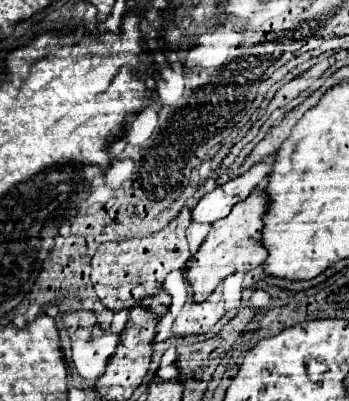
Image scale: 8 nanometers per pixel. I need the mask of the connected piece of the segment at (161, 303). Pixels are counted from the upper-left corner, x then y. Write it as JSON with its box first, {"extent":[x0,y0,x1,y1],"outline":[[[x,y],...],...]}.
{"extent":[149,289,171,315],"outline":[[[159,289],[159,291],[157,291],[155,295],[151,295],[149,299],[151,299],[151,309],[153,309],[155,313],[159,313],[159,315],[163,315],[165,309],[169,307],[169,303],[171,303],[171,295],[169,295],[167,291],[163,291],[163,289]]]}

